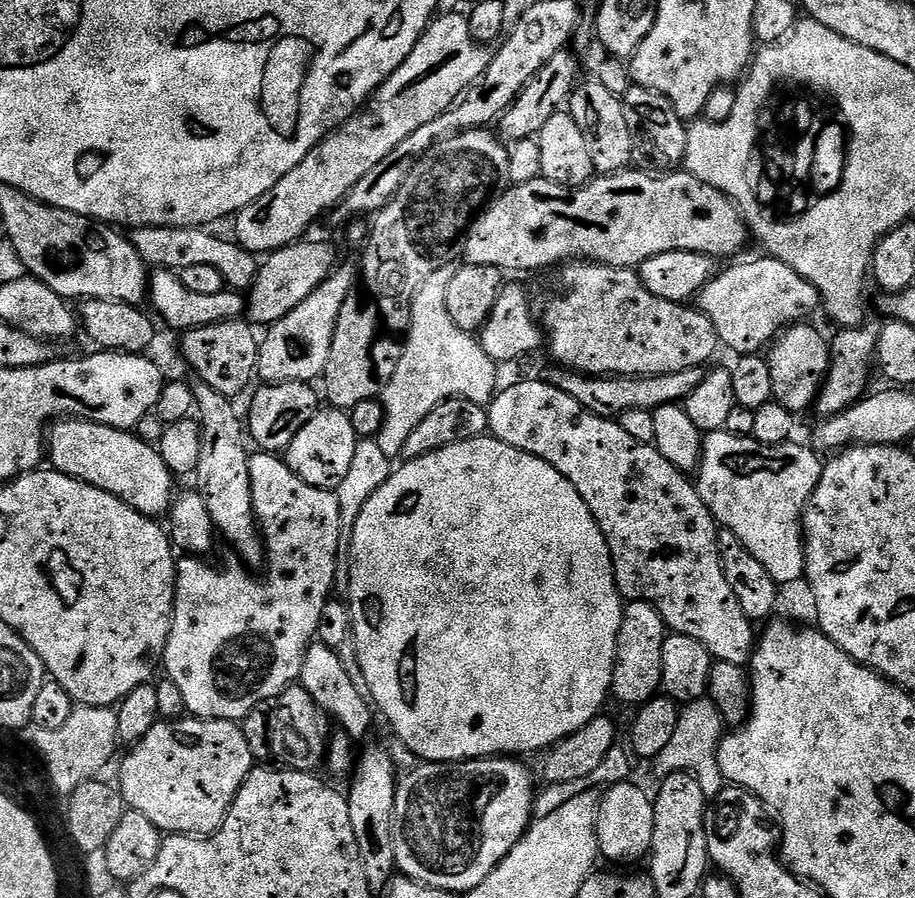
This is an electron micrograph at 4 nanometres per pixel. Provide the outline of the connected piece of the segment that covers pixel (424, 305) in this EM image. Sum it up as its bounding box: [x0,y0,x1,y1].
[374,264,498,457]

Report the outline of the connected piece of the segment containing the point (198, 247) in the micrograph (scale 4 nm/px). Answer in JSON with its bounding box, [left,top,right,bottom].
[130,226,258,290]

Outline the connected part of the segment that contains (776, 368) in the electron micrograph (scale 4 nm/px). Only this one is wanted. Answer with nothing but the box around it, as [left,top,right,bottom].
[766,322,830,414]

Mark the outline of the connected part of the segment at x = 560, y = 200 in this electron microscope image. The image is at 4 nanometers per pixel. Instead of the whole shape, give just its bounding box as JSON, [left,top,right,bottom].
[463,170,750,272]

